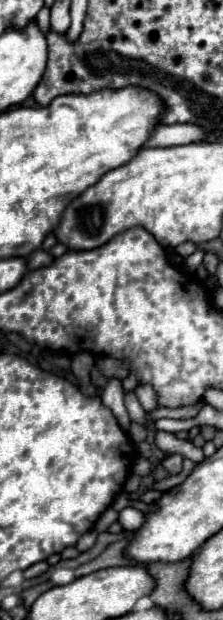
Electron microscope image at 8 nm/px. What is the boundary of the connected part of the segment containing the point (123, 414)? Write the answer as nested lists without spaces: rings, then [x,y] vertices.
[[[110,379],[104,393],[102,393],[102,401],[106,407],[112,409],[112,413],[116,415],[118,423],[128,429],[130,419],[128,419],[128,411],[124,407],[124,389],[122,389],[122,379]]]

